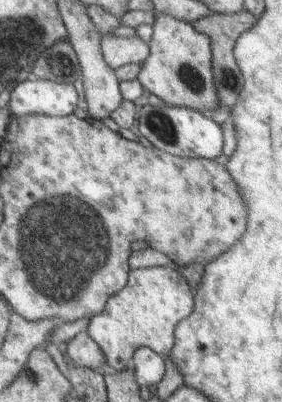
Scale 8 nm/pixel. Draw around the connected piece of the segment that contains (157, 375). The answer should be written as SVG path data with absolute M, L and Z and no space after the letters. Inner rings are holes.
M140 347L134 353L133 367L139 386L159 384L165 374L164 357L149 347Z

